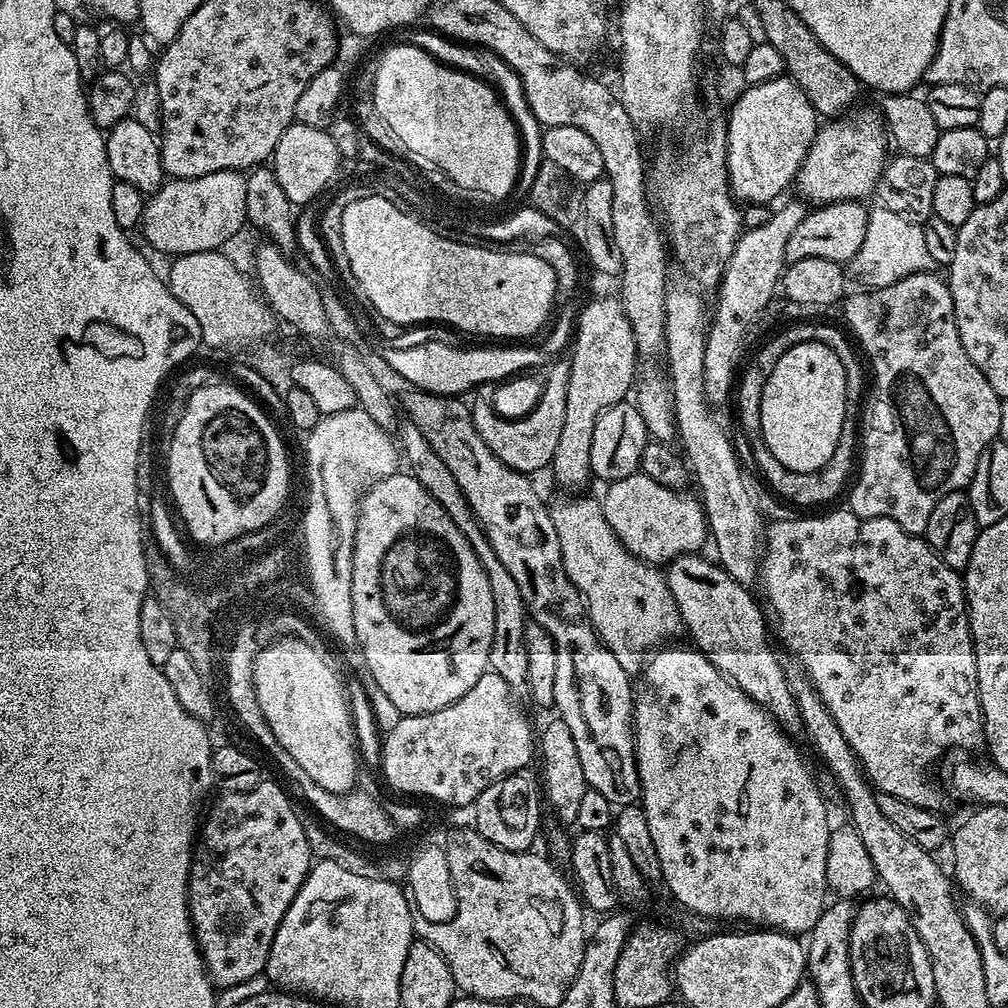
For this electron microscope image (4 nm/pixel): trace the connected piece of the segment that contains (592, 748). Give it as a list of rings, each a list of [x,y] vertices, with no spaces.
[[[408,390],[404,396],[404,408],[408,411],[407,419],[414,426],[418,426],[418,430],[422,430],[422,434],[426,438],[426,442],[430,442],[430,446],[438,454],[438,458],[442,458],[442,462],[446,462],[446,466],[450,466],[450,474],[454,474],[454,482],[458,482],[458,486],[462,488],[462,494],[466,494],[466,502],[474,510],[474,514],[478,518],[478,522],[482,526],[482,530],[486,534],[486,538],[490,542],[490,546],[494,546],[494,554],[498,554],[498,559],[502,561],[502,566],[506,566],[506,571],[514,578],[514,582],[518,585],[518,591],[521,592],[524,604],[528,608],[528,614],[531,623],[542,626],[542,630],[546,630],[546,634],[550,634],[550,638],[556,647],[558,654],[558,671],[554,678],[554,708],[558,713],[558,718],[562,722],[566,722],[570,735],[574,737],[574,747],[578,749],[578,758],[582,761],[582,774],[586,778],[588,787],[598,790],[598,794],[602,794],[614,806],[632,806],[640,799],[640,779],[638,778],[638,766],[636,765],[636,734],[634,731],[634,680],[628,671],[622,666],[622,662],[618,662],[618,658],[614,658],[612,651],[606,647],[600,640],[600,635],[596,633],[596,627],[592,624],[592,619],[588,616],[588,606],[584,603],[584,597],[581,596],[579,590],[574,586],[574,582],[570,582],[570,578],[566,574],[566,566],[562,562],[562,546],[558,538],[558,530],[556,523],[552,520],[552,514],[549,505],[544,505],[542,497],[536,493],[536,488],[531,484],[529,477],[522,472],[515,472],[510,466],[506,466],[498,457],[490,450],[490,446],[486,446],[486,442],[482,442],[482,438],[478,434],[478,430],[472,421],[472,410],[467,403],[464,404],[463,399],[457,398],[455,395],[441,396],[439,392],[421,392],[419,390]]]

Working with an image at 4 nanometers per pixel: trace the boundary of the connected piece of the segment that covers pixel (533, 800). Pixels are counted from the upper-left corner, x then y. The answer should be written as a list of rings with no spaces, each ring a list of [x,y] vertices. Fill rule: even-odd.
[[[521,770],[512,772],[509,776],[504,776],[498,782],[494,782],[486,790],[482,790],[482,794],[476,799],[474,811],[476,811],[476,821],[474,827],[477,832],[482,834],[482,838],[486,838],[490,842],[494,842],[494,846],[498,846],[502,850],[510,850],[511,852],[526,852],[533,847],[532,844],[536,840],[536,831],[540,828],[540,804],[542,808],[542,784],[535,775],[531,776],[531,771]]]

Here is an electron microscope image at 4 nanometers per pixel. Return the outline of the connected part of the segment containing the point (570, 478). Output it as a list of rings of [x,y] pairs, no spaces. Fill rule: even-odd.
[[[615,295],[604,296],[601,300],[592,300],[584,309],[581,310],[580,316],[578,312],[578,319],[574,324],[574,343],[571,345],[570,353],[572,352],[572,360],[568,364],[570,370],[570,382],[566,390],[566,419],[562,421],[562,435],[558,438],[558,446],[554,449],[554,458],[550,465],[550,473],[564,488],[580,488],[592,476],[592,467],[590,466],[590,446],[594,443],[594,426],[598,422],[598,418],[610,406],[621,403],[625,399],[624,396],[633,391],[634,381],[637,379],[638,371],[636,372],[636,360],[638,361],[638,353],[636,350],[636,343],[634,342],[634,330],[630,328],[630,318],[626,318],[626,314],[622,310],[619,299]]]

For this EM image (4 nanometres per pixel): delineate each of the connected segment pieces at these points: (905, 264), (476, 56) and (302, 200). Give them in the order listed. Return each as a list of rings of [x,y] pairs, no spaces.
[[[879,204],[869,209],[866,236],[862,246],[848,263],[849,275],[862,283],[859,285],[869,289],[881,288],[892,285],[912,272],[930,272],[936,269],[937,264],[927,249],[921,225],[906,220]]]
[[[409,26],[395,29],[391,33],[392,44],[409,44],[426,54],[430,54],[442,64],[460,69],[461,72],[469,72],[472,76],[477,76],[485,84],[491,84],[496,89],[503,105],[508,109],[517,129],[522,145],[520,154],[520,173],[514,177],[515,191],[520,194],[527,194],[530,186],[534,186],[534,174],[538,174],[538,166],[542,159],[540,150],[540,137],[542,135],[542,125],[537,122],[534,110],[530,110],[530,102],[526,102],[526,90],[522,90],[522,78],[514,74],[498,54],[494,54],[489,48],[482,48],[475,44],[461,44],[458,40],[451,40],[449,36],[441,36],[435,30],[419,32],[419,27]]]
[[[293,122],[282,138],[278,138],[278,146],[270,157],[270,167],[276,173],[278,186],[286,190],[286,198],[290,198],[294,206],[308,204],[315,196],[322,195],[324,187],[335,178],[340,165],[342,159],[330,132],[299,122]]]

